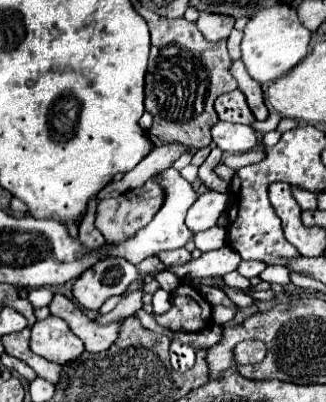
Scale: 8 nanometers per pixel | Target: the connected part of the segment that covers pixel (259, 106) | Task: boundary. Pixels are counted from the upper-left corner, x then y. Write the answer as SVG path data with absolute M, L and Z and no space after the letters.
M234 61L232 63L232 75L238 81L238 89L246 95L246 101L248 101L254 117L258 121L264 121L268 117L268 109L264 105L264 95L262 95L260 85L248 75L248 71L246 71L246 67L244 67L242 61Z

